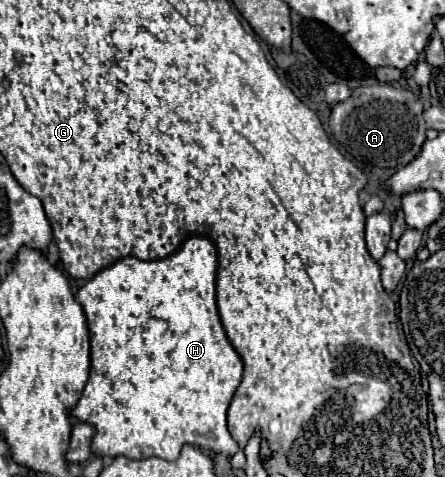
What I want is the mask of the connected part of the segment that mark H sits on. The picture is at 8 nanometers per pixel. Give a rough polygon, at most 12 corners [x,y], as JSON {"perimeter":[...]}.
{"perimeter":[[217,248],[127,256],[75,296],[93,454],[233,456],[243,360]]}

